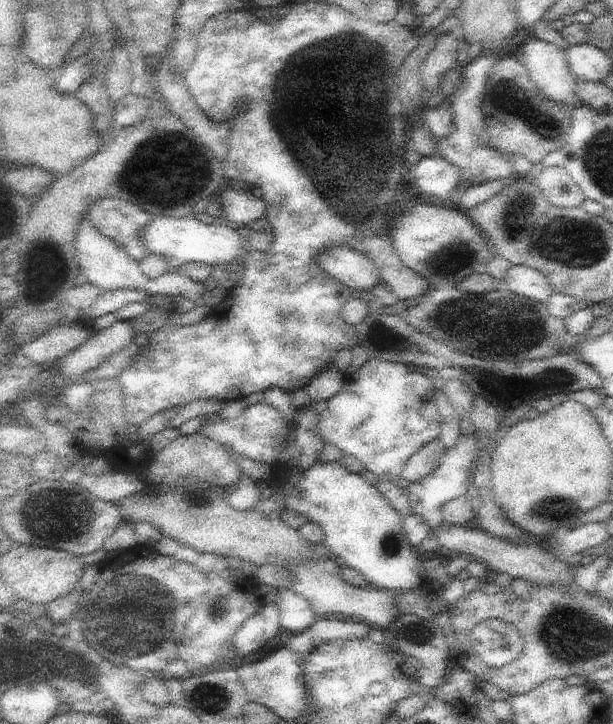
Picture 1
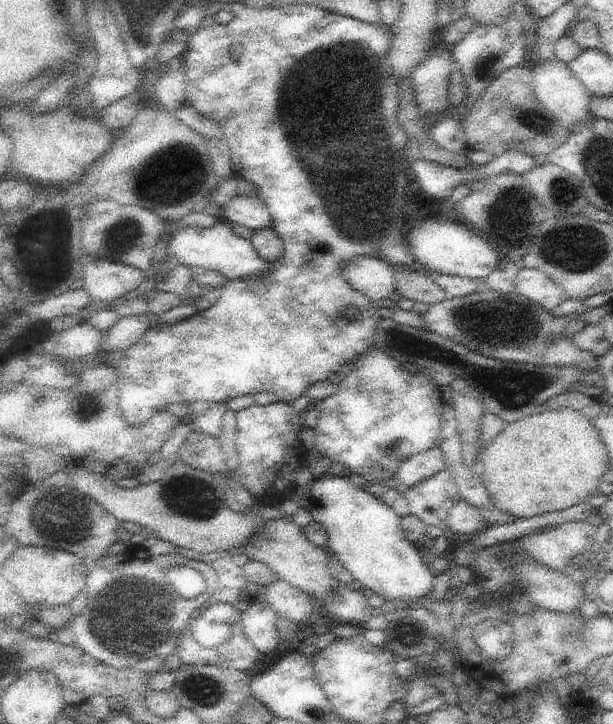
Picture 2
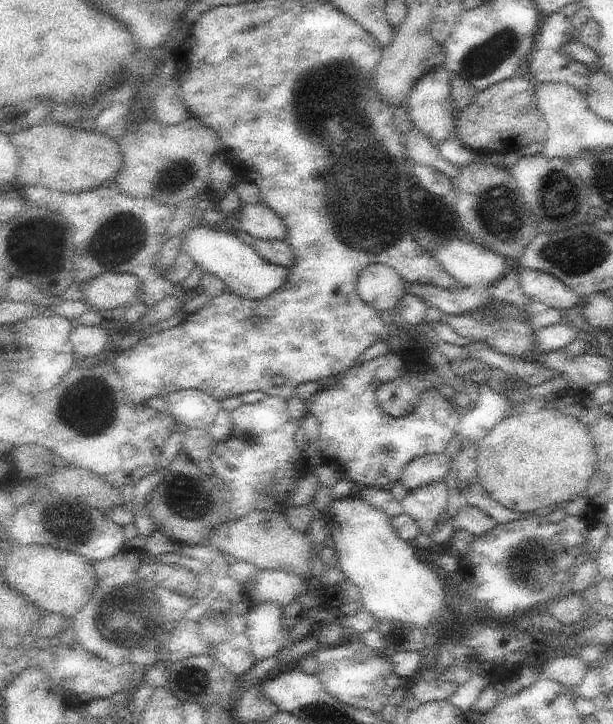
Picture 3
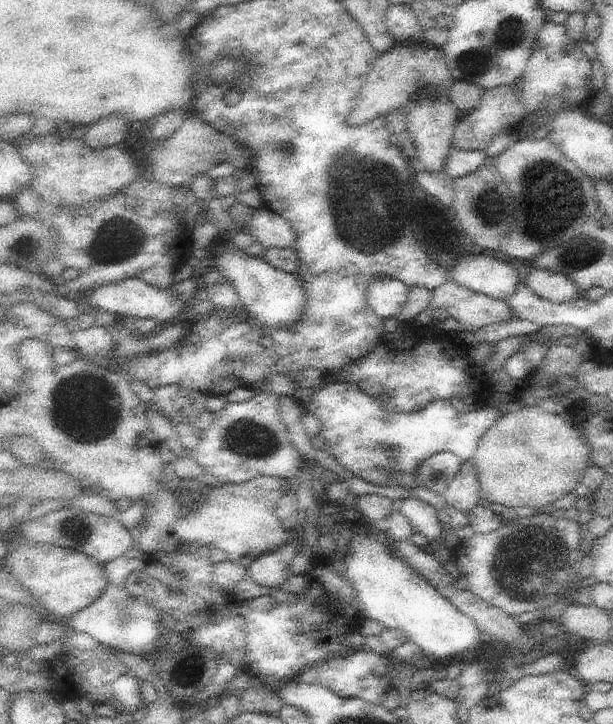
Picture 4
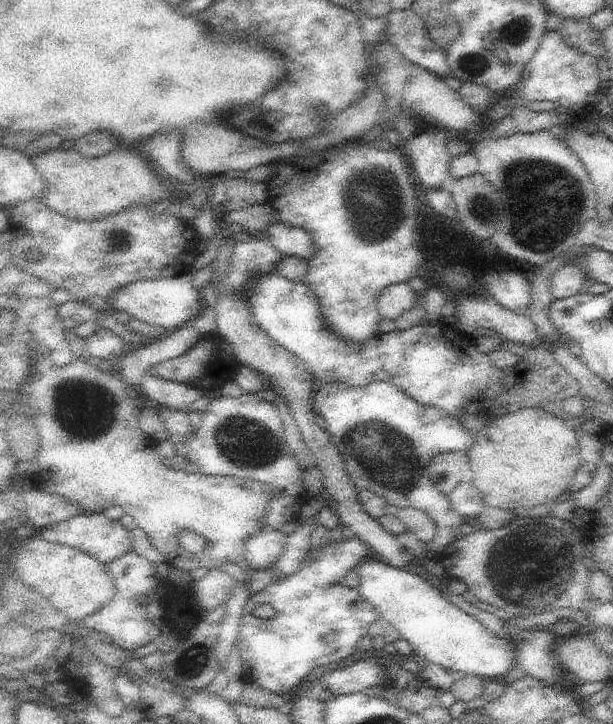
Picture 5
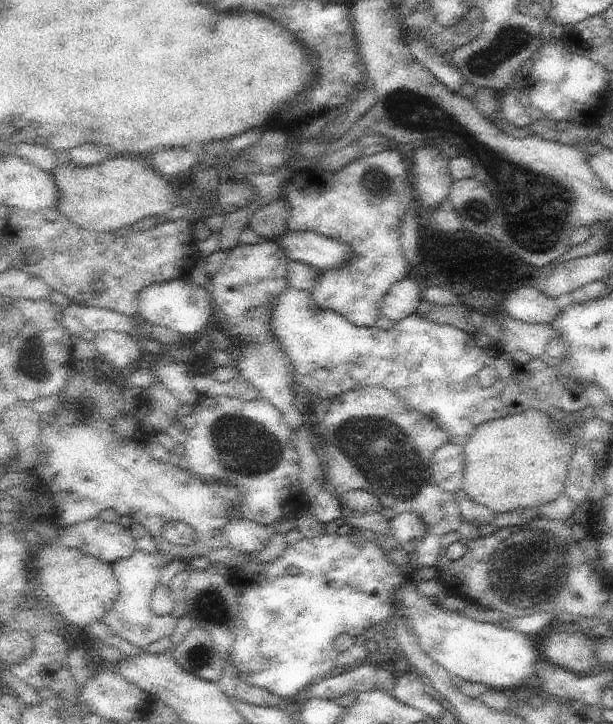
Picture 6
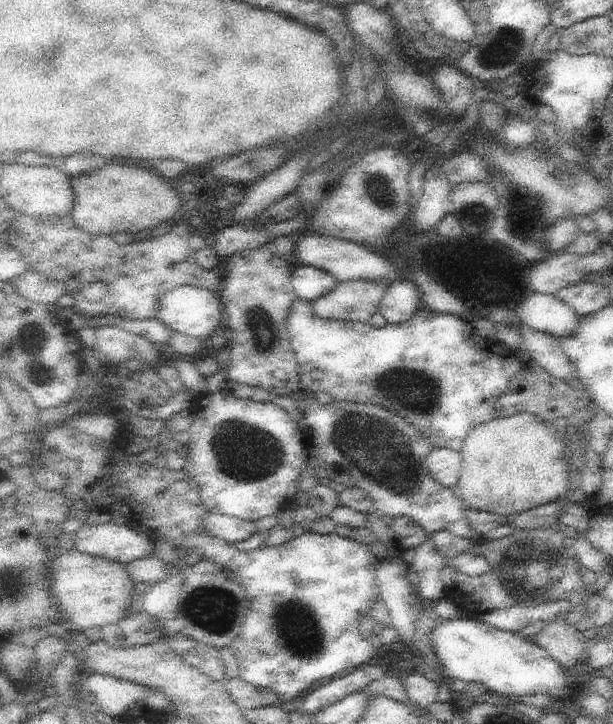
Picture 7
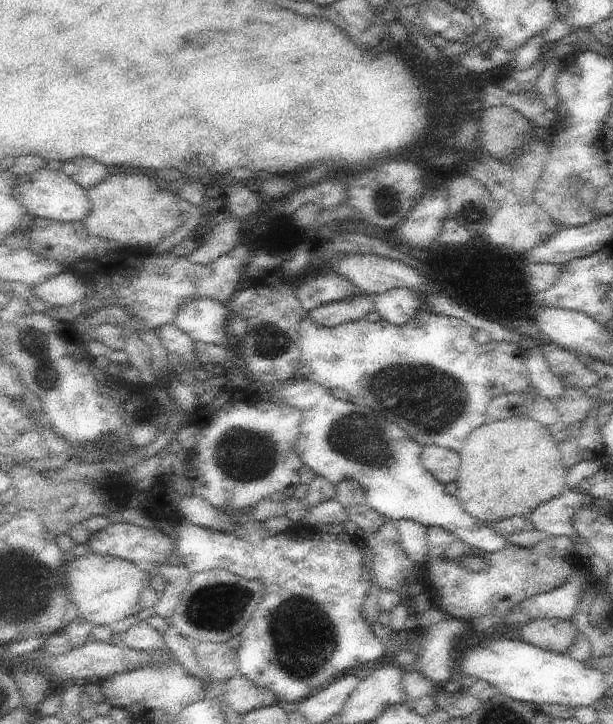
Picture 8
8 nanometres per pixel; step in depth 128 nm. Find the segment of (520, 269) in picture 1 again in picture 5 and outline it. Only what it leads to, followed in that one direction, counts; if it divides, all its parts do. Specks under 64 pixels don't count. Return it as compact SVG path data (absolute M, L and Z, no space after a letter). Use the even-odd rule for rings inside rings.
M570 263L561 266L550 275L550 290L555 299L567 299L586 290L587 276L580 265Z

